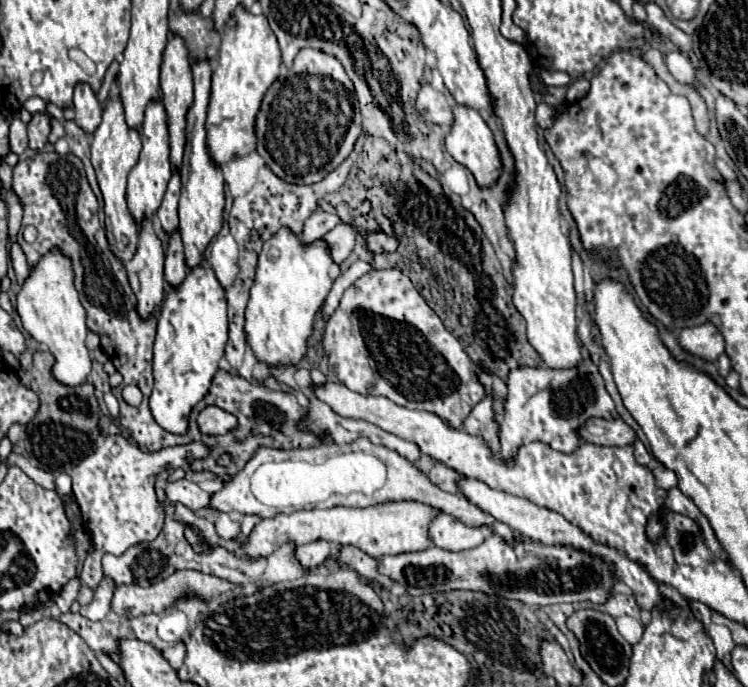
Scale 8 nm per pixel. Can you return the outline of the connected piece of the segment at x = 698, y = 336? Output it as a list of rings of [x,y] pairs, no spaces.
[[[703,323],[701,327],[685,327],[685,331],[679,335],[679,343],[685,351],[707,361],[717,361],[717,357],[725,351],[723,335],[717,331],[717,327],[713,327],[713,323]]]

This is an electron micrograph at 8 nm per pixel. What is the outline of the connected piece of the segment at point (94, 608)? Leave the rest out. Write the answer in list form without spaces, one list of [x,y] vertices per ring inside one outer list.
[[[103,577],[101,583],[97,585],[95,593],[93,593],[93,601],[89,605],[83,605],[81,607],[81,615],[91,619],[91,621],[99,621],[99,619],[105,619],[105,615],[111,611],[111,597],[113,597],[113,579],[109,577]]]

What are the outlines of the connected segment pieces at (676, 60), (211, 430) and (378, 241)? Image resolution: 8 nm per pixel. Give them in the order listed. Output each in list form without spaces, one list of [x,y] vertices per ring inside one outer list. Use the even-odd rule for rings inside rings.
[[[671,51],[667,53],[665,57],[665,63],[671,71],[671,75],[679,81],[679,83],[685,83],[685,85],[695,85],[695,69],[691,65],[691,61],[681,53],[681,51]]]
[[[209,405],[199,413],[197,425],[203,435],[225,435],[227,431],[237,427],[237,419],[221,407]]]
[[[367,231],[365,243],[371,253],[393,253],[397,251],[397,239],[393,235],[387,235],[383,231]]]

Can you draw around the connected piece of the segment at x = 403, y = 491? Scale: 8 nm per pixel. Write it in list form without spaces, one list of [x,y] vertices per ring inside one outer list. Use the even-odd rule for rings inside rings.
[[[357,439],[353,443],[337,445],[323,443],[311,449],[271,449],[259,447],[253,459],[229,481],[221,491],[211,495],[209,507],[215,511],[237,511],[243,515],[257,515],[261,519],[275,517],[279,513],[293,513],[301,509],[327,509],[335,505],[345,507],[369,507],[385,501],[421,501],[443,513],[461,519],[467,525],[493,525],[493,531],[505,539],[519,539],[519,533],[503,523],[497,523],[489,513],[481,511],[461,495],[451,495],[435,487],[425,473],[413,467],[411,461],[399,453],[373,445],[369,439]],[[373,461],[379,461],[379,469],[373,469]]]

